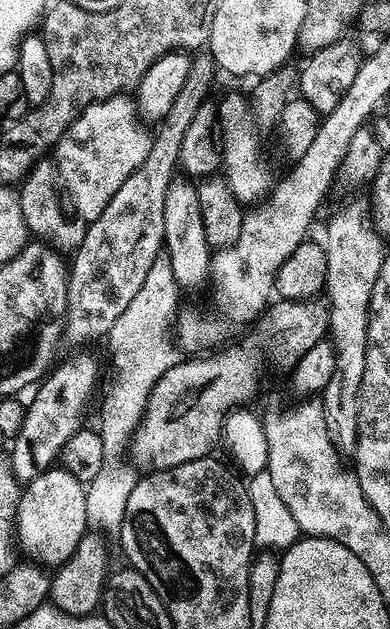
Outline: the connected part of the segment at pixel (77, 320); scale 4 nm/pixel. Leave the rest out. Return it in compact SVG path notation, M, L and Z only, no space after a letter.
M208 49L199 50L192 56L189 74L170 105L163 122L153 134L150 152L130 178L114 193L98 219L87 224L83 241L72 255L68 283L67 305L64 316L63 342L73 349L84 347L98 338L100 340L126 311L143 280L146 279L154 259L163 250L165 235L166 190L176 176L183 136L198 107L207 102L207 97L218 74L218 66Z

